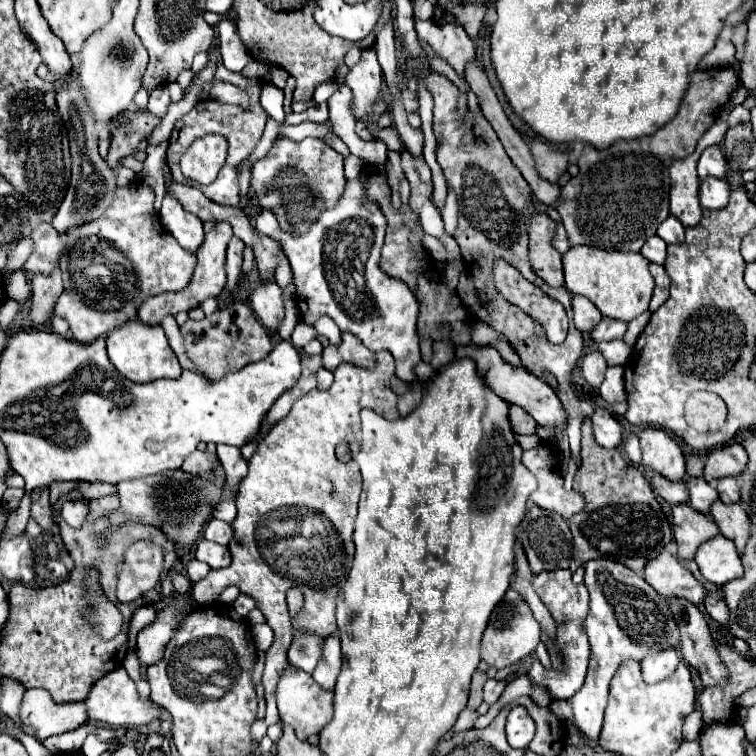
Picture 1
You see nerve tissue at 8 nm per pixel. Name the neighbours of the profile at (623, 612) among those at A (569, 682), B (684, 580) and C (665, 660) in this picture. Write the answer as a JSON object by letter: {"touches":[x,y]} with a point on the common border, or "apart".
{"A":{"touches":[588,639]},"B":{"touches":[652,587]},"C":{"touches":[660,648]}}

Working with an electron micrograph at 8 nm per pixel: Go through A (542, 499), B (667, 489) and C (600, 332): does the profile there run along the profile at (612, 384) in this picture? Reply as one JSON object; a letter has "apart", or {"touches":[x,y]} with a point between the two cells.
{"A":"apart","B":"apart","C":"apart"}

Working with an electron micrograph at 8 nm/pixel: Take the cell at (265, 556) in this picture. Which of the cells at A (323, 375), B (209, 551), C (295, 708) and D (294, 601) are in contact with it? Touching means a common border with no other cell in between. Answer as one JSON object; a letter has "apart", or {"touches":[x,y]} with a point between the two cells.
{"A":{"touches":[330,386]},"B":{"touches":[230,561]},"C":{"touches":[274,692]},"D":{"touches":[302,597]}}

